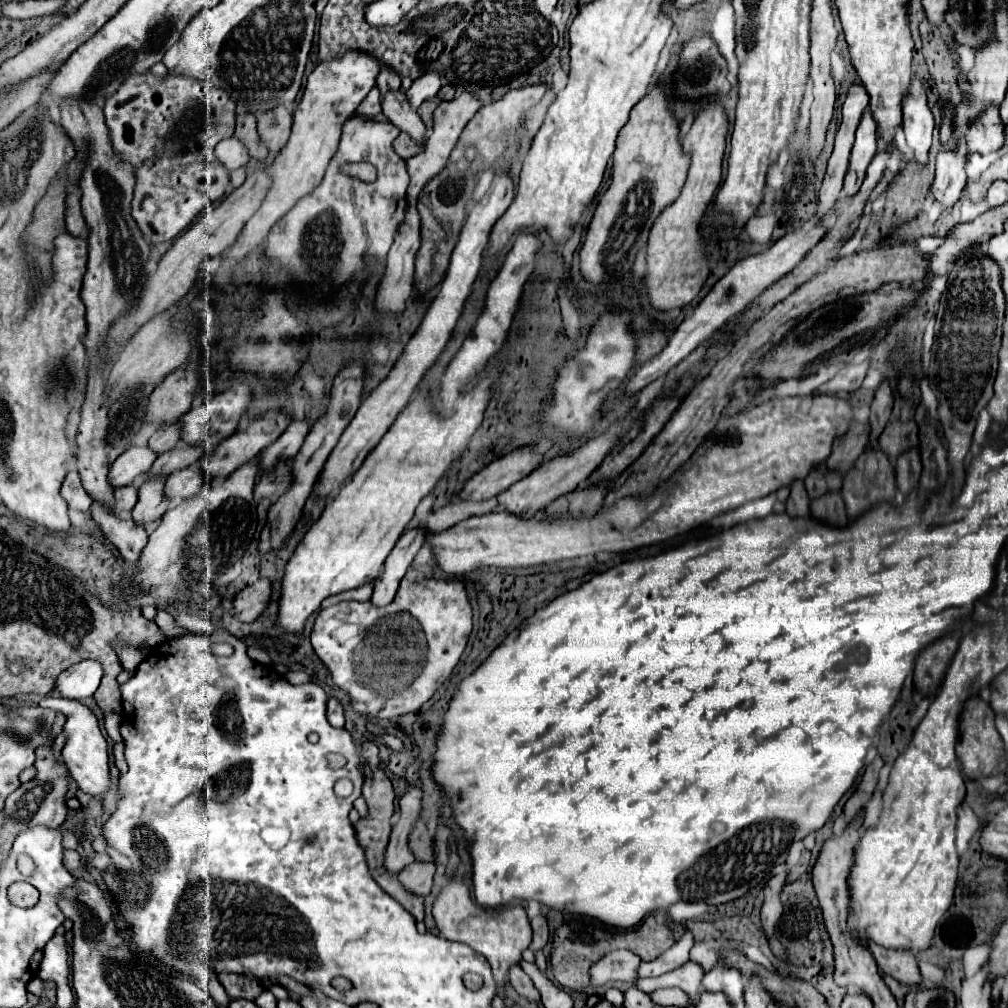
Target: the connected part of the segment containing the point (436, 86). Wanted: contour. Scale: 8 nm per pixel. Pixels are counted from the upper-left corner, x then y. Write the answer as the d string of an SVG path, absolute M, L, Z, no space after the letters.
M428 72L426 76L420 76L418 80L412 82L410 90L406 92L406 97L412 108L418 108L424 100L432 98L438 94L442 86L442 78L436 72Z

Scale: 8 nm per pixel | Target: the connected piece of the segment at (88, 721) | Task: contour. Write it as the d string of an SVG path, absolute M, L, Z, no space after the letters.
M44 698L40 700L42 708L54 708L62 714L66 714L66 734L68 740L62 748L62 760L68 766L70 776L78 782L80 790L84 790L90 796L102 796L110 790L110 766L108 766L108 742L102 736L100 728L98 728L98 720L96 716L80 702L76 700L68 700L68 698Z

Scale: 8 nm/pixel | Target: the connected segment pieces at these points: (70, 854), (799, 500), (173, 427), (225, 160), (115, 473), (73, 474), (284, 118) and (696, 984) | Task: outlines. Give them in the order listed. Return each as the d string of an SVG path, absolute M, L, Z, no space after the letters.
M66 850L64 852L64 866L70 874L78 874L78 870L84 870L84 862L76 850Z
M794 480L794 484L790 484L790 496L786 500L786 512L792 516L810 516L808 494L806 494L802 480Z
M174 422L174 424L162 424L150 438L148 446L156 452L156 454L162 454L170 448L174 448L180 440L180 430L182 430L182 424L180 422Z
M228 138L228 140L222 140L216 150L214 150L214 158L218 164L222 164L228 172L236 170L236 168L242 168L248 164L248 154L246 154L246 148L242 146L242 142L238 142L236 138Z
M132 446L112 464L108 480L114 488L132 484L136 476L148 472L156 460L156 454L148 446Z
M70 470L66 474L66 480L62 484L62 496L64 496L64 500L68 502L70 508L76 508L76 510L82 510L82 512L86 512L92 504L90 496L86 496L86 490L80 484L78 470Z
M274 108L274 112L266 112L258 118L258 136L260 144L268 148L270 154L276 154L284 148L292 126L292 110Z
M690 960L684 966L680 966L678 970L672 970L668 974L664 974L664 976L638 980L637 987L640 990L644 990L647 994L658 990L658 988L680 988L688 996L692 996L692 1000L696 1000L698 992L702 990L702 986L700 986L702 976L704 976L704 970L700 968L700 964Z

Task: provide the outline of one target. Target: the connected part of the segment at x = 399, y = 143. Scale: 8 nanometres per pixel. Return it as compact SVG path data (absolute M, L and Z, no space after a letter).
M404 132L394 140L394 152L400 156L400 158L410 158L410 156L416 156L418 152L422 152L422 146L414 144Z

